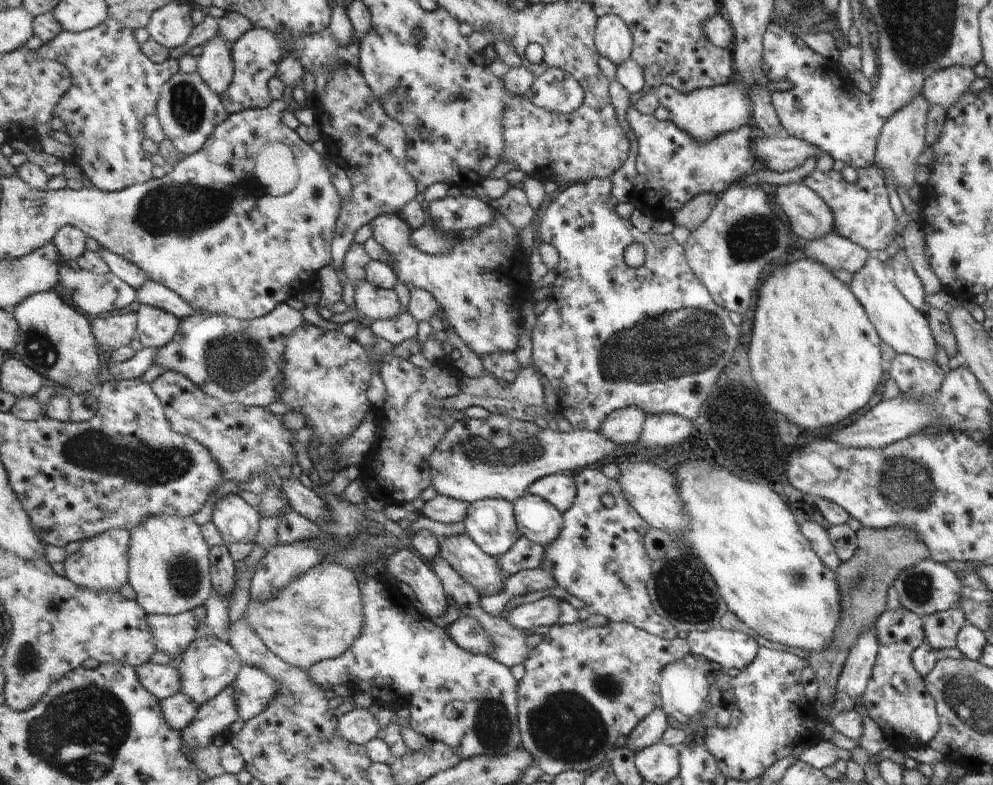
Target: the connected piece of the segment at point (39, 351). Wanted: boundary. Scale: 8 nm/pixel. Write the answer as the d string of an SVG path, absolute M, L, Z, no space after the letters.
M49 290L27 298L13 314L19 320L19 342L13 350L17 358L49 380L55 380L59 386L71 388L75 396L95 392L95 386L101 384L99 374L103 368L103 354L99 352L93 324L75 308L75 304L71 306L63 300L57 290Z

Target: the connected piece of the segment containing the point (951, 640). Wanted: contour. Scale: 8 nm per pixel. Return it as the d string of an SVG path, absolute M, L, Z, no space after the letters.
M945 610L925 618L923 634L927 644L933 650L951 650L957 648L957 632L967 624L961 610Z

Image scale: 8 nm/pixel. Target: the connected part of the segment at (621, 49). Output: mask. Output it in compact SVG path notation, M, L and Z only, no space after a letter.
M607 14L607 16L597 18L595 46L601 56L605 56L615 66L619 66L631 56L633 38L631 38L629 28L619 16Z

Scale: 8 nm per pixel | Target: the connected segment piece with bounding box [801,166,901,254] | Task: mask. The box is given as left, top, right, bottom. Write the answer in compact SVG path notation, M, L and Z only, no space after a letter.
M867 166L867 170L857 170L857 176L857 182L847 184L841 180L839 172L813 172L803 178L801 184L813 190L829 206L835 220L835 234L865 248L869 254L875 254L877 250L885 250L891 240L899 240L901 230L897 226L897 216L889 208L883 174L875 166Z

